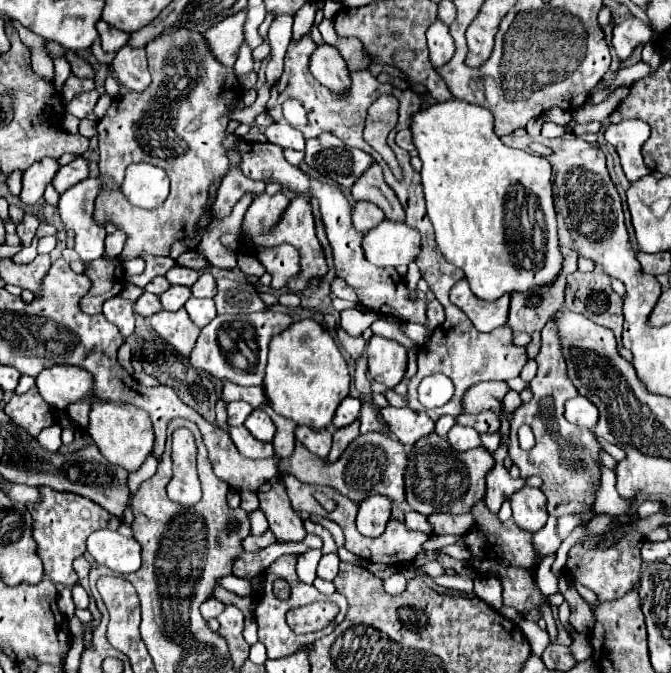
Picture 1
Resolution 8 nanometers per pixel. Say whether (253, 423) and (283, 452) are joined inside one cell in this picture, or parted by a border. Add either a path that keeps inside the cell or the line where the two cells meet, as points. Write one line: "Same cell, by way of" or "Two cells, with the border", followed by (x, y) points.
Two cells, with the border (260, 408), (272, 418), (276, 425), (277, 432), (272, 443)

